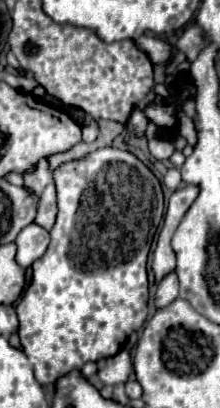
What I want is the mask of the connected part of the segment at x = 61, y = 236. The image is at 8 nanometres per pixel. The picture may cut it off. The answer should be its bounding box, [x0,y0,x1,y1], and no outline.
[17,147,163,385]

